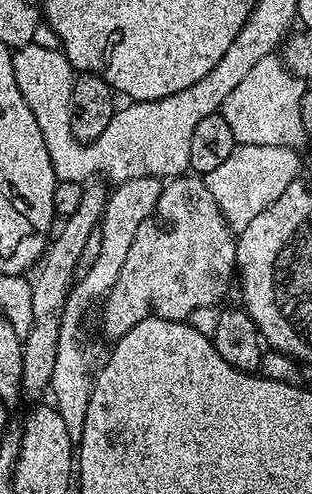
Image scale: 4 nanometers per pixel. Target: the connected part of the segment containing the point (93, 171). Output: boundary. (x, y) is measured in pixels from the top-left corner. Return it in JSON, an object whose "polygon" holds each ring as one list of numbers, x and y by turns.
{"polygon":[[240,28,236,40,228,47,226,57,220,60,216,68,208,76,204,76,202,82,192,84,184,92,172,92,170,98,152,100,145,104,126,104,120,112,115,113,113,122,110,123,107,140,99,140,84,144,72,136,72,124,70,123,70,110,46,110,46,130,40,130,44,135,44,144,48,144,48,156,52,156,52,168,56,172,59,182,77,179,87,183,97,179,110,166,111,183,121,184,133,178,161,178,169,180,179,177,180,172,188,166,188,155,192,152,192,132,196,132,196,124,204,120,204,116,219,113,224,100,240,84,242,76,246,74,246,62,254,62,254,54,262,54,260,48,256,48,256,42,262,32,258,30,245,30]]}

